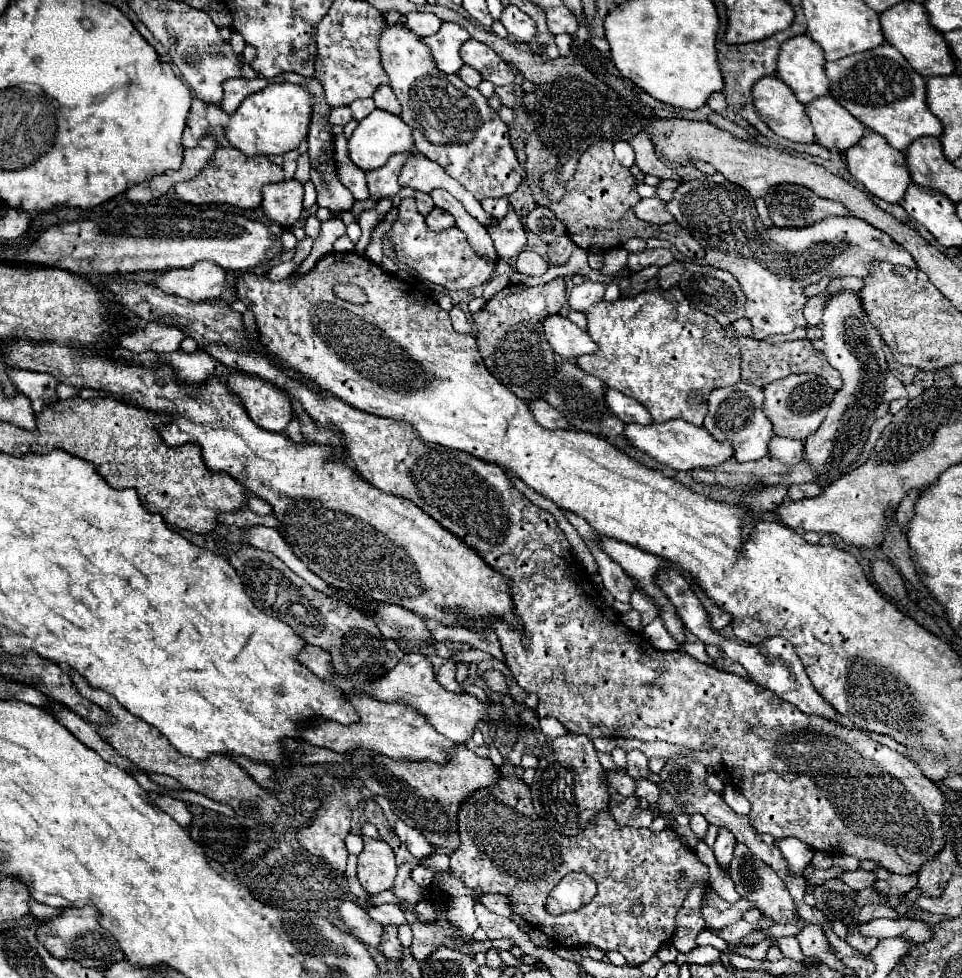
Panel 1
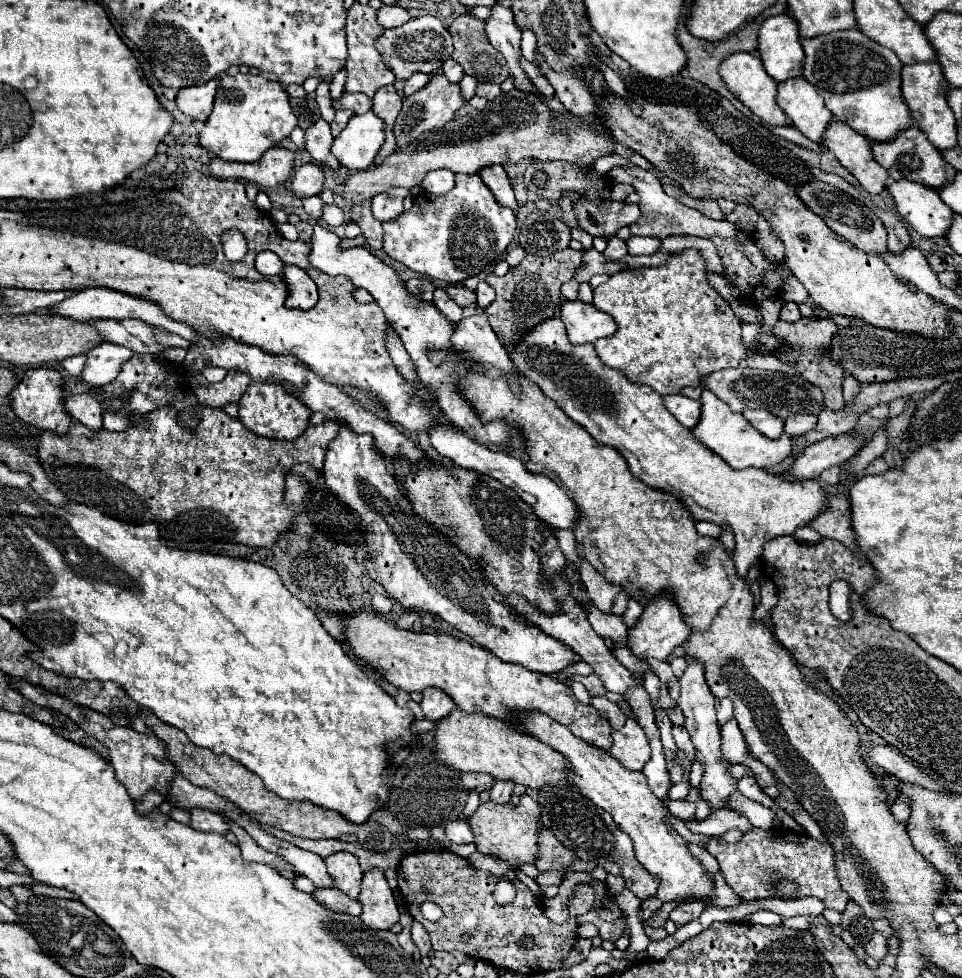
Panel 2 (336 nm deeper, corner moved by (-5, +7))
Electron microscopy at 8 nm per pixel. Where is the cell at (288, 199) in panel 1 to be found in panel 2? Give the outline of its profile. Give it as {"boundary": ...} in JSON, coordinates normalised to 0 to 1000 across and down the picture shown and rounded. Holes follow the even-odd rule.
{"boundary":[[[315,168],[307,174],[305,182],[302,182],[302,194],[309,202],[321,202],[327,198],[334,198],[336,194],[336,176],[330,168]]]}

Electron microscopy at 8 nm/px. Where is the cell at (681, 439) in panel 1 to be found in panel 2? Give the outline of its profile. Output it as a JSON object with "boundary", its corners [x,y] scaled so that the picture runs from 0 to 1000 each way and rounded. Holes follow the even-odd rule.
{"boundary":[[[731,399],[729,403],[729,427],[718,442],[731,456],[749,466],[760,479],[801,479],[822,464],[822,446],[812,444],[810,450],[801,450],[789,444],[772,425],[762,423],[760,417],[756,417],[756,413],[752,413],[752,409],[737,399]]]}

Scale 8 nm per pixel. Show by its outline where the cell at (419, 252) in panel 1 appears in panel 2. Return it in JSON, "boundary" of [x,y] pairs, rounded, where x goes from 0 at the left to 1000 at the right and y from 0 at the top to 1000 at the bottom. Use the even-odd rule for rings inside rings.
{"boundary":[[[477,178],[473,192],[467,198],[452,200],[438,196],[431,202],[427,215],[419,217],[406,227],[398,227],[398,256],[404,264],[421,270],[425,276],[440,280],[442,284],[456,286],[463,290],[477,290],[483,284],[496,282],[506,272],[515,270],[519,262],[527,256],[527,252],[535,243],[535,219],[529,213],[523,213],[515,207],[510,194],[502,188],[498,178]]]}

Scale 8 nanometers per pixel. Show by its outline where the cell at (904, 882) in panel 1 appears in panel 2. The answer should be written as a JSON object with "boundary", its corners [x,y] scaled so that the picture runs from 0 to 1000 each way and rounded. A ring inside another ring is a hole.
{"boundary":[[[910,951],[901,965],[891,966],[887,971],[894,982],[898,982],[899,978],[903,976],[910,984],[914,984],[920,978],[920,967],[922,967],[922,959]]]}

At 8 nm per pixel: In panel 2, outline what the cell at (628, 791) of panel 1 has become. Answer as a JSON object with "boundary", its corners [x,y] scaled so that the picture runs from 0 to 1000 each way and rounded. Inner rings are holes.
{"boundary":[[[781,847],[764,863],[754,861],[747,855],[737,855],[731,867],[747,881],[756,904],[772,920],[804,916],[806,912],[799,910],[799,904],[804,902],[804,892],[808,892],[810,898],[824,898],[831,904],[831,916],[849,916],[858,922],[860,928],[870,933],[876,933],[880,926],[883,916],[876,912],[868,892],[868,869],[839,853],[828,853],[818,847]]]}

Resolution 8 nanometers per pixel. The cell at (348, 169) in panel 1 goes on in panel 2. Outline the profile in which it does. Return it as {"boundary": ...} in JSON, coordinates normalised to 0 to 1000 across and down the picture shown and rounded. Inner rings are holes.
{"boundary":[[[330,123],[319,135],[319,155],[323,157],[323,162],[334,168],[340,170],[346,176],[352,176],[354,168],[348,164],[348,160],[344,157],[344,147],[346,147],[346,137],[342,133],[342,127],[338,123]]]}

